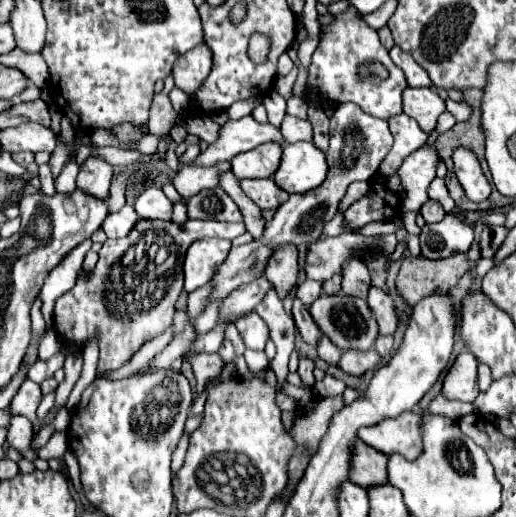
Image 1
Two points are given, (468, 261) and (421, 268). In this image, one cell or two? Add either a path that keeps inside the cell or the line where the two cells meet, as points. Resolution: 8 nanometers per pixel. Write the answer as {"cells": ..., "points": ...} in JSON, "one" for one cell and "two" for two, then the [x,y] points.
{"cells":"one","points":[[445,265]]}

